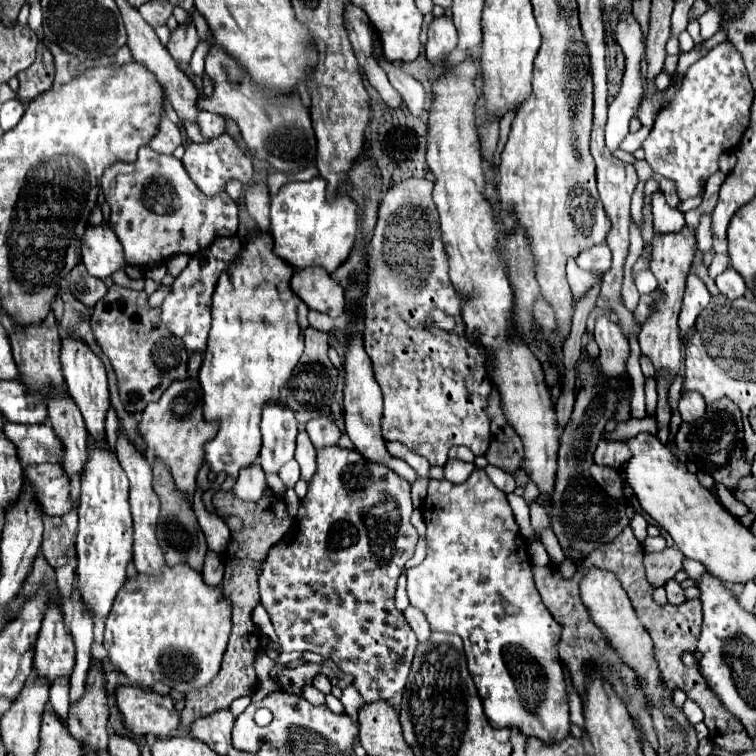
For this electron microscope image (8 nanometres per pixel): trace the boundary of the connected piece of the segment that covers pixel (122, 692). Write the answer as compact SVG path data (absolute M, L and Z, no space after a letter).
M120 686L116 702L126 720L128 732L136 736L156 734L166 738L178 730L180 714L176 712L170 694L162 696L150 688Z

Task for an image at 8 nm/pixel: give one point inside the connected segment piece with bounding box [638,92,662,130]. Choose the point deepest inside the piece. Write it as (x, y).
(649, 109)

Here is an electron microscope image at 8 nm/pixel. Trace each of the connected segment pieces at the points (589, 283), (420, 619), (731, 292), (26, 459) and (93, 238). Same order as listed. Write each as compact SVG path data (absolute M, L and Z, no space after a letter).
M568 260L566 278L568 278L570 290L572 290L572 296L574 296L576 302L578 302L584 294L588 294L588 290L592 290L592 288L598 284L598 278L596 278L592 272L586 272L586 270L578 268L578 266L576 266L576 260Z
M408 606L408 608L404 610L404 616L406 616L406 620L410 622L410 626L416 630L418 640L424 642L424 640L430 636L430 624L428 624L424 612L418 610L418 608L414 608L414 606Z
M726 268L726 270L716 278L716 286L720 288L720 294L726 296L728 300L742 298L744 292L746 292L746 284L744 284L742 276L740 276L734 268Z
M4 424L6 436L16 444L22 466L28 464L62 464L64 446L48 424Z
M104 222L100 226L86 228L80 252L86 270L102 280L110 278L118 268L126 266L118 238Z

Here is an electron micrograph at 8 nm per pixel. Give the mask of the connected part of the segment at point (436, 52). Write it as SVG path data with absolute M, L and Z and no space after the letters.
M448 16L434 18L428 26L428 42L426 42L426 56L430 64L442 64L442 58L448 56L458 44L458 32Z

